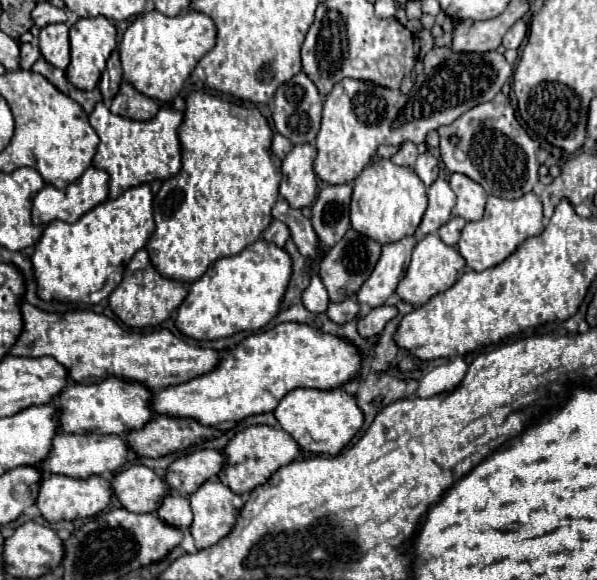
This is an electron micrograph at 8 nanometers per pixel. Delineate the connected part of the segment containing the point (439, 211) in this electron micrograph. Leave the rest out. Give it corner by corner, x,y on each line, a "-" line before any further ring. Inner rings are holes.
438,178
430,188
428,188
428,208
422,218
422,224
418,226
420,234
434,234
446,220
452,218
452,206
456,202
456,196
450,188
450,184
442,178

